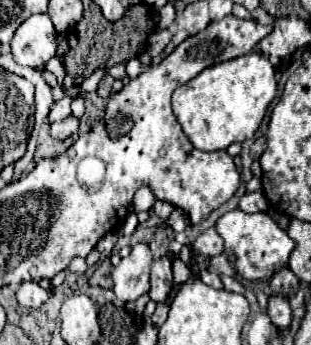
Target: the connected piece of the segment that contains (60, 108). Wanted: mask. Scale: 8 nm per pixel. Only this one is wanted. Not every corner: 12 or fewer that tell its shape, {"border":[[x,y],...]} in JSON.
{"border":[[71,97],[55,101],[49,121],[63,121],[71,115]]}

